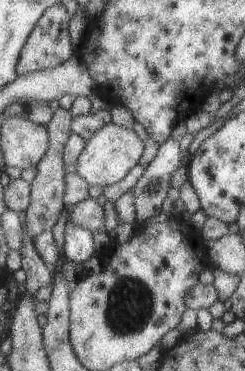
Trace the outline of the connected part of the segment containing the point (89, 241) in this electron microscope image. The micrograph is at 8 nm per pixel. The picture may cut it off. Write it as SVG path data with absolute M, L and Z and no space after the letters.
M68 222L65 230L65 256L67 260L85 265L92 263L96 246L94 246L94 233L91 230L79 227Z

